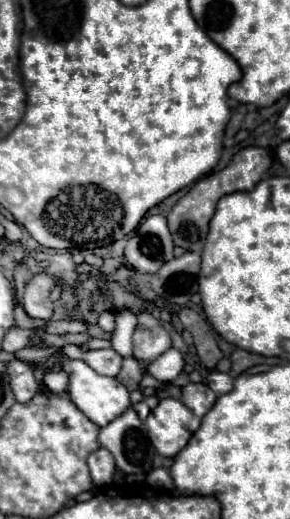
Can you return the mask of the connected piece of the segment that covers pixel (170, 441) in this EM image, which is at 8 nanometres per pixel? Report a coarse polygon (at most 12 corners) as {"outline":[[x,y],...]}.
{"outline":[[173,397],[145,419],[163,457],[189,443],[201,419]]}

